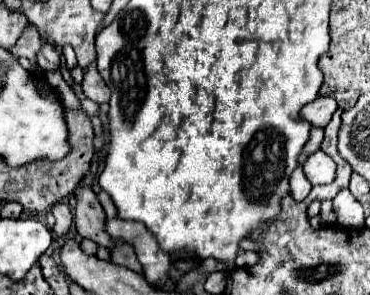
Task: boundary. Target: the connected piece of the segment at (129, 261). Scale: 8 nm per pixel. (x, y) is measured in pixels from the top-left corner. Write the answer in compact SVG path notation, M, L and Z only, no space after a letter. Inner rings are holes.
M120 239L116 241L116 249L112 251L112 261L118 263L118 265L128 267L128 269L132 269L132 271L136 271L136 273L140 273L140 275L144 275L144 269L142 269L142 265L140 265L140 261L136 259L134 249L130 249L128 243L124 243L124 241L120 241Z

